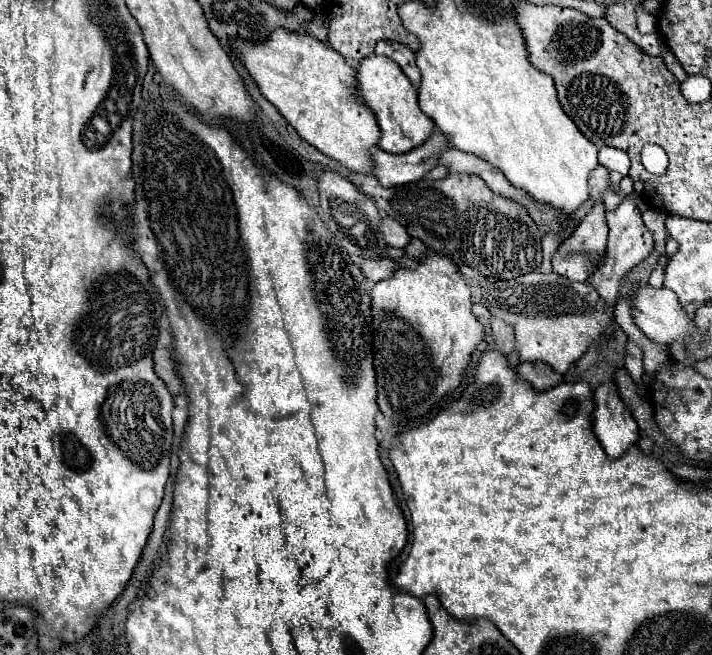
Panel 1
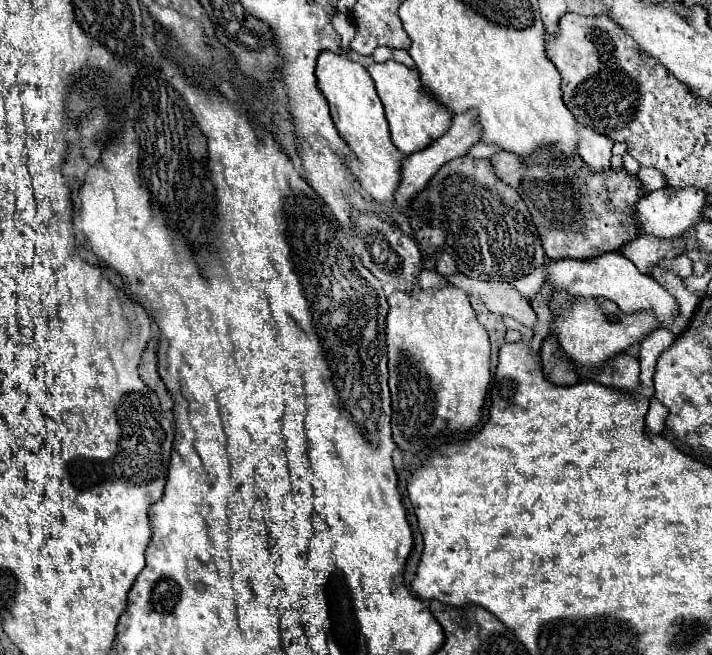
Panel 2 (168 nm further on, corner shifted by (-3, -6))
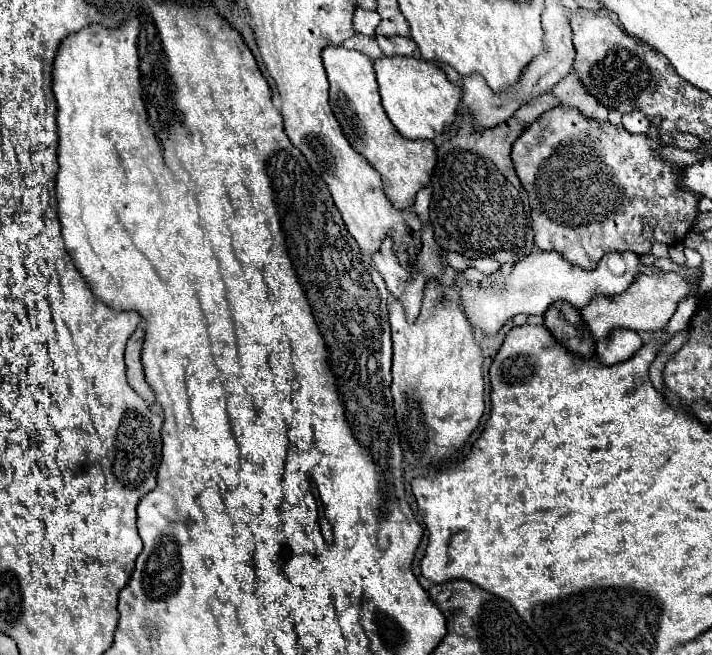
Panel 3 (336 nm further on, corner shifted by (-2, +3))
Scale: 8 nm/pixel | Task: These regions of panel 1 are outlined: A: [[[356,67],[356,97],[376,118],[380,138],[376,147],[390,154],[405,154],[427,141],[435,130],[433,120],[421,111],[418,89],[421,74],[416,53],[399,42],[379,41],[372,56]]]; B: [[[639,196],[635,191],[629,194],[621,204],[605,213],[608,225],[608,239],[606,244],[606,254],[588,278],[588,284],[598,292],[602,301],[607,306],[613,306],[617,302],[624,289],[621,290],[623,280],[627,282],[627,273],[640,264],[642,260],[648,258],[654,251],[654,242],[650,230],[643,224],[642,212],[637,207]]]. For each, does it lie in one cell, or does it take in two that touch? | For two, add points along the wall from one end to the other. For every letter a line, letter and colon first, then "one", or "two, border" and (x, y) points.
A: two, border (374, 54), (392, 59), (417, 89)
B: one

